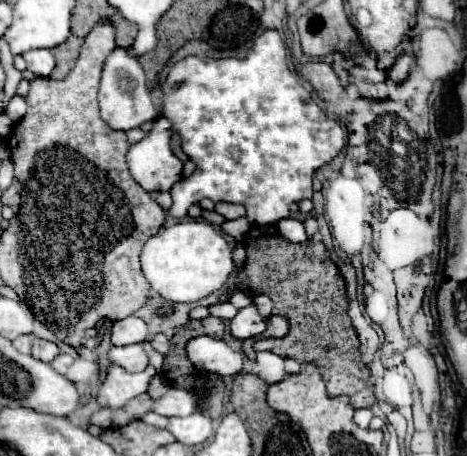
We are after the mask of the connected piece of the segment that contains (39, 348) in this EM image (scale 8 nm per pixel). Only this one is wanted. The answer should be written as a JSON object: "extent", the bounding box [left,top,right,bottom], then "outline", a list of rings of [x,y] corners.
{"extent":[33,338,59,362],"outline":[[[43,338],[33,340],[33,358],[41,360],[41,362],[51,362],[57,354],[59,354],[57,344],[53,344],[49,340],[43,340]]]}

